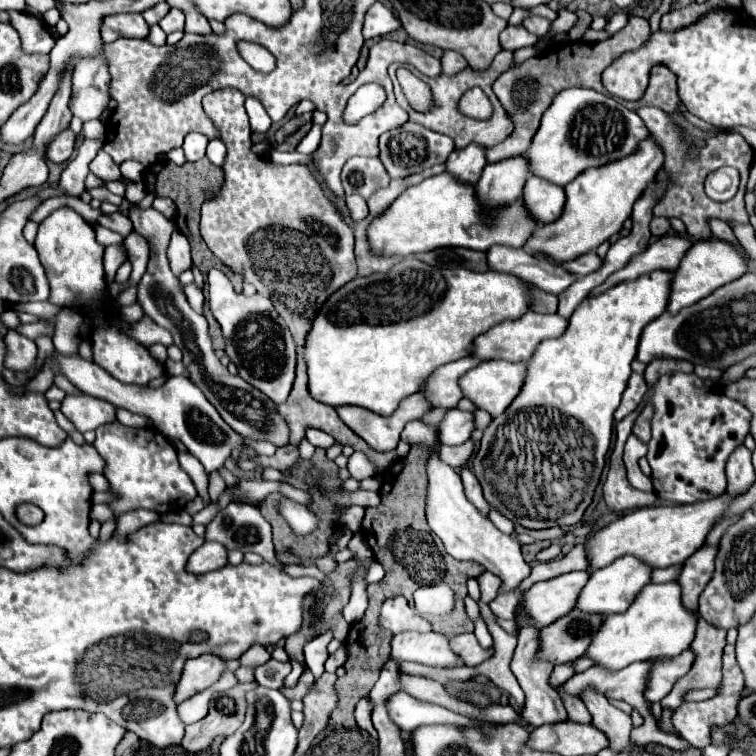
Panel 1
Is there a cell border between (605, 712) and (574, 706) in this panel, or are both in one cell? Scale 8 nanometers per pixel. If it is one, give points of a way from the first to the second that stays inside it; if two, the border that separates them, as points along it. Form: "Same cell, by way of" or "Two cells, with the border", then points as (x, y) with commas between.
Two cells, with the border (579, 695), (579, 697), (582, 699), (582, 702), (584, 702), (585, 707), (590, 711), (591, 723)

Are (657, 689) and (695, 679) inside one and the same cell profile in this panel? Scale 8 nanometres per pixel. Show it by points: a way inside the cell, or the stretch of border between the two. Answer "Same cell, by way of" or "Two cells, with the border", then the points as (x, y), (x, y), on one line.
Two cells, with the border (660, 702), (671, 692), (674, 684), (690, 670), (695, 658), (691, 649)

